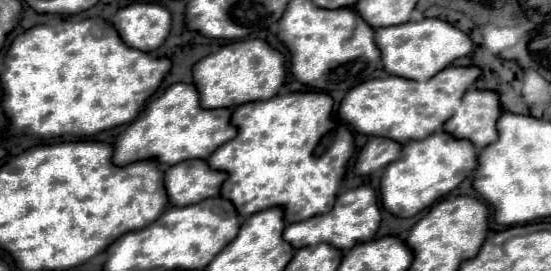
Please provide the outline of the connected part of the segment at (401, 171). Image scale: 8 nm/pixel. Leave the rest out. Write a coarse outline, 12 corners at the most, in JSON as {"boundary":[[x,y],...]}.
{"boundary":[[443,132],[405,142],[381,176],[383,208],[409,218],[475,168]]}

